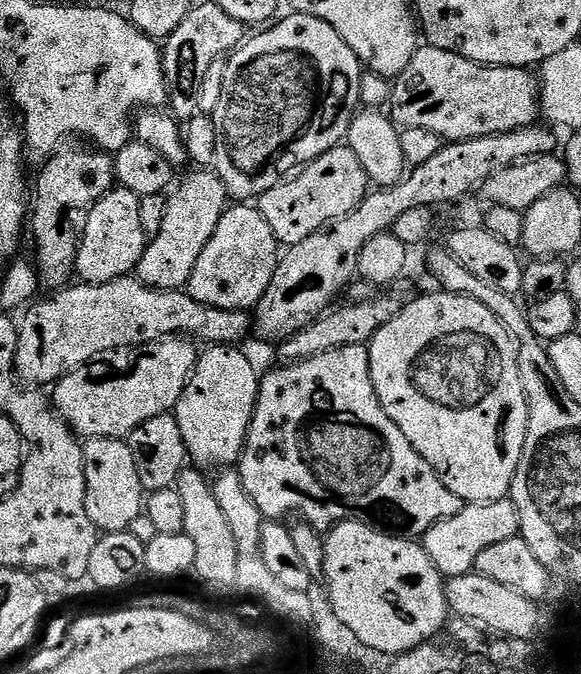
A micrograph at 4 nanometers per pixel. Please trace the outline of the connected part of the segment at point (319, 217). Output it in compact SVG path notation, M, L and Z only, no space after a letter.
M337 146L303 165L291 178L266 190L266 194L258 198L258 207L262 218L270 222L277 241L291 246L310 238L310 234L333 220L349 216L369 192L370 181L366 170L362 170L362 162L358 162L358 154L347 146Z

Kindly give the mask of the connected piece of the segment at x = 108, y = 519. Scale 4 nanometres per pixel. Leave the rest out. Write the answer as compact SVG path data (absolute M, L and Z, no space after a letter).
M88 438L83 441L86 474L86 514L101 533L126 532L130 522L142 515L146 493L134 467L134 454L123 439Z

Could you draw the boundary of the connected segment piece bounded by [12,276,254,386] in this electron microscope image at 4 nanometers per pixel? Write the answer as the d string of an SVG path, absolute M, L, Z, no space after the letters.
M132 276L105 284L76 282L49 296L49 300L37 299L18 320L20 337L12 367L24 386L55 385L74 369L107 357L104 355L115 348L132 350L169 336L205 340L203 343L208 346L240 346L254 328L248 312L218 310L198 302L187 291L158 290Z

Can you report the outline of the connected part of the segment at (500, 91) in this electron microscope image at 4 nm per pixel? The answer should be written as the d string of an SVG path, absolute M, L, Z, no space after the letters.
M420 46L410 66L395 77L391 108L391 119L401 129L434 130L444 142L486 138L537 123L540 82L527 68L489 68L457 52Z

